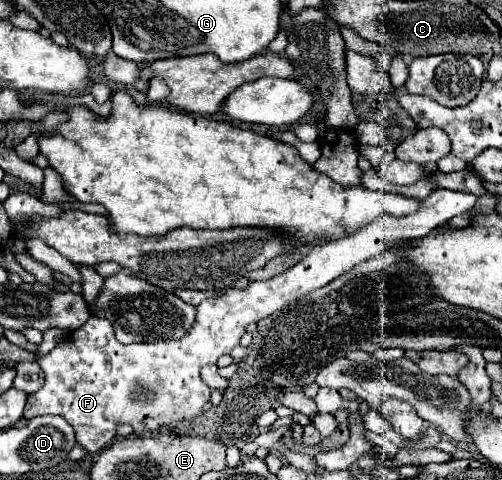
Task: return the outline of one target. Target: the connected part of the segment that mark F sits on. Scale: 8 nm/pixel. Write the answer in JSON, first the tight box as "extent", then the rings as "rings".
{"extent":[24,187,476,455],"rings":[[[438,187],[430,197],[424,199],[422,207],[408,217],[382,215],[350,237],[312,247],[300,263],[282,275],[266,281],[252,281],[242,291],[226,289],[222,297],[202,301],[198,305],[194,327],[178,341],[122,345],[116,341],[110,321],[92,315],[50,353],[38,355],[38,365],[46,375],[46,383],[40,391],[28,395],[24,417],[64,417],[74,427],[76,443],[88,455],[96,455],[100,449],[112,443],[116,437],[116,427],[122,423],[130,425],[136,435],[142,435],[144,431],[152,433],[164,427],[172,429],[186,419],[194,419],[210,401],[210,387],[202,381],[200,369],[214,365],[220,355],[230,353],[238,345],[248,323],[258,323],[284,305],[298,301],[308,291],[324,287],[354,265],[384,253],[396,241],[428,235],[432,229],[442,227],[448,219],[472,211],[476,203],[476,195]]]}

